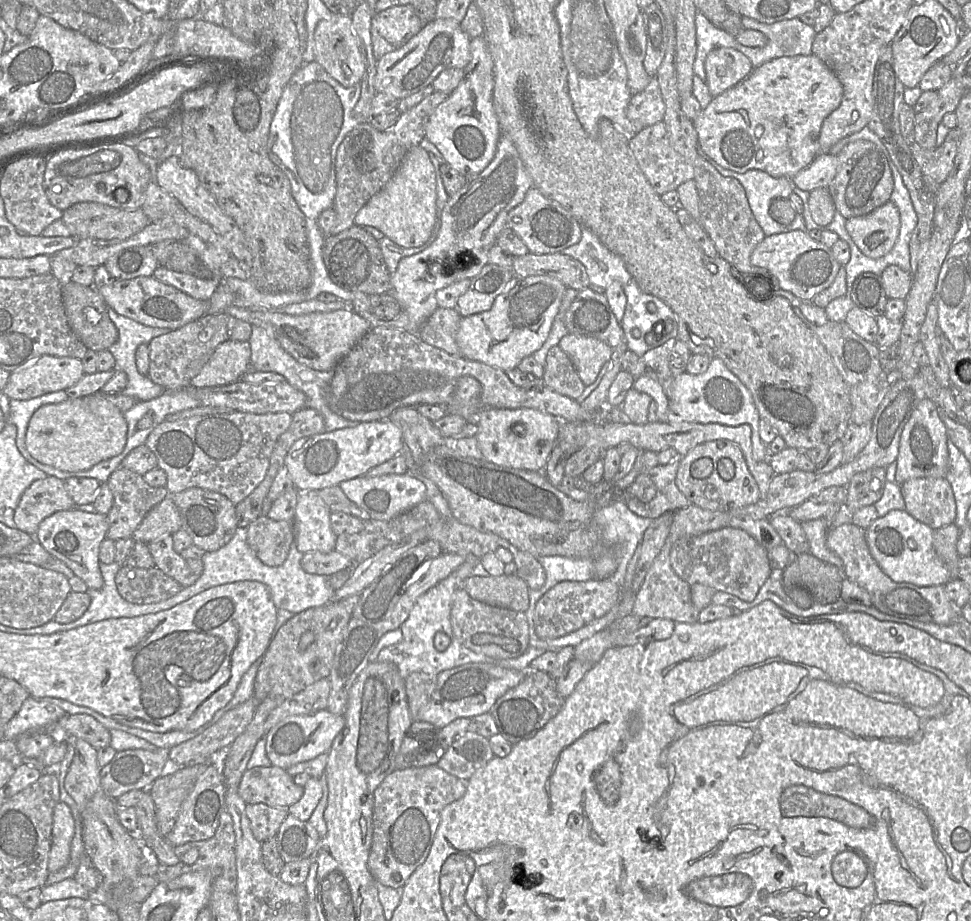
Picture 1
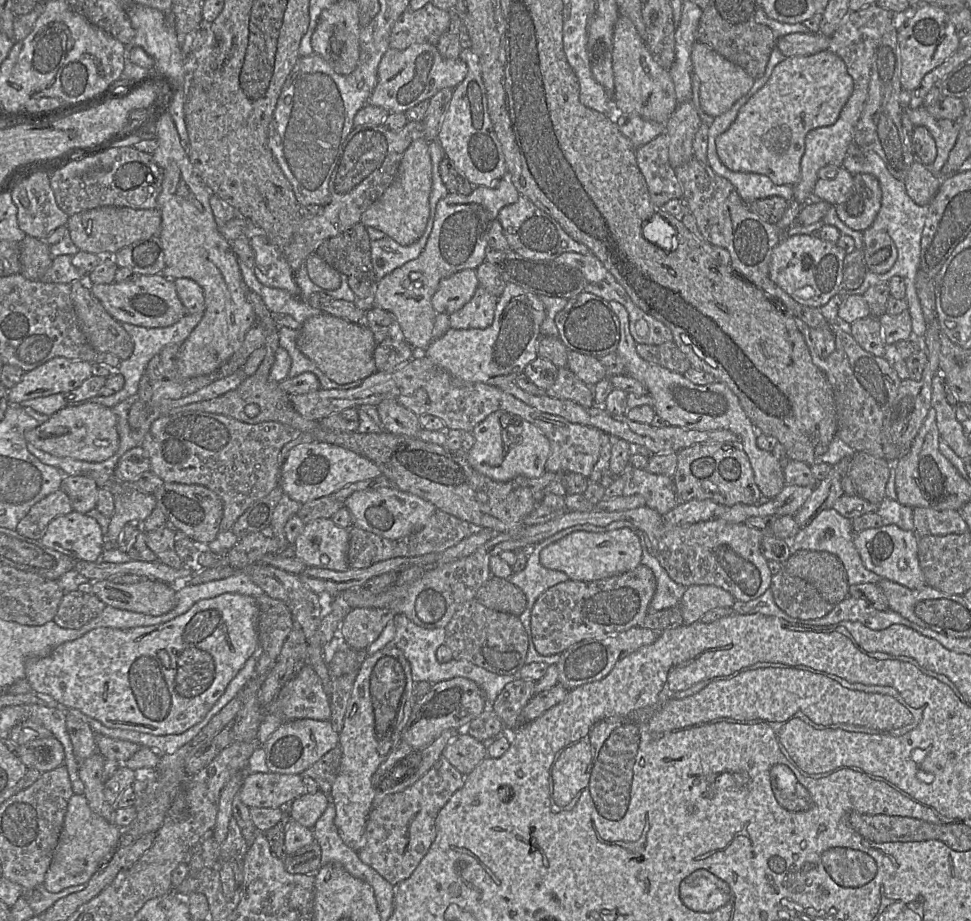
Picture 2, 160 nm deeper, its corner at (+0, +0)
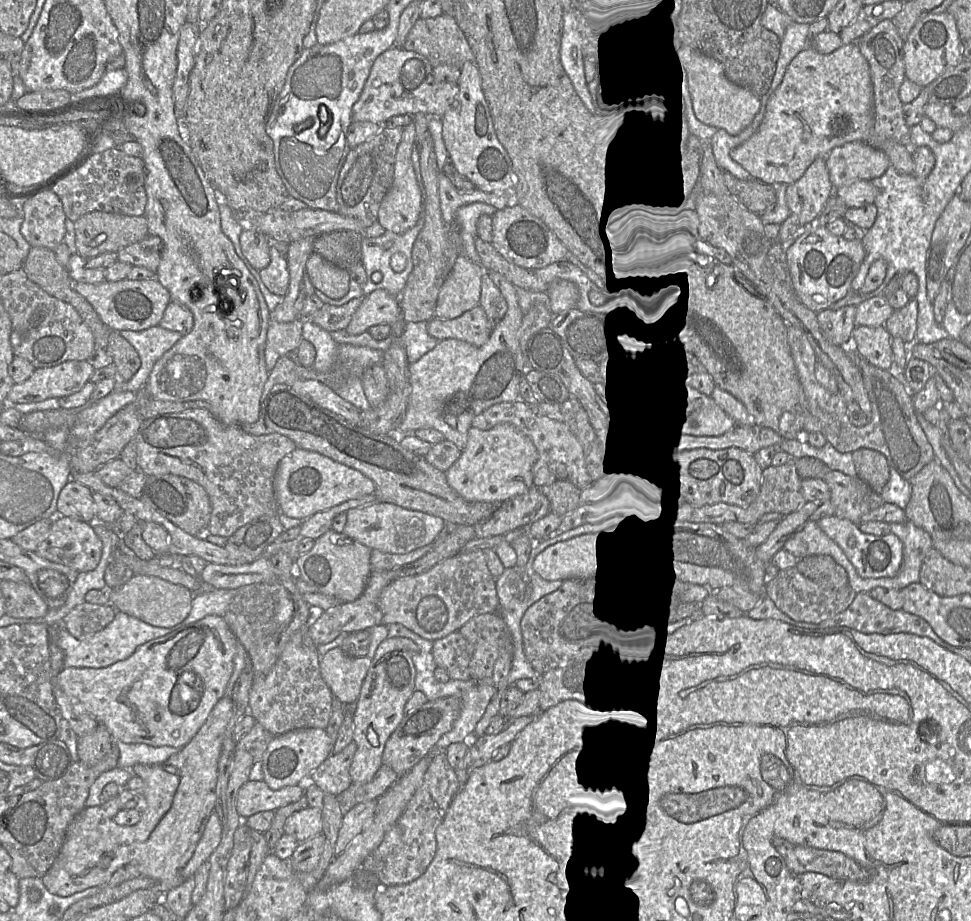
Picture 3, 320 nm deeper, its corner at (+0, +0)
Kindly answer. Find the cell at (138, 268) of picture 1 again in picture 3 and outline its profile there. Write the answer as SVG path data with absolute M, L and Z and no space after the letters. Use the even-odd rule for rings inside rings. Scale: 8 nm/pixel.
M148 234L144 239L117 251L117 260L129 263L132 266L143 267L156 273L162 248L161 239L156 235Z

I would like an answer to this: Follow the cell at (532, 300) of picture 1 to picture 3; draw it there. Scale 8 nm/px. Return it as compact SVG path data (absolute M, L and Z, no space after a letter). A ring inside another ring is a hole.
M490 270L490 277L507 302L504 317L482 346L448 338L439 341L432 350L409 364L411 394L405 416L398 426L402 433L433 428L463 449L475 416L495 404L521 399L519 383L528 370L526 355L519 342L524 313L518 303L517 287L494 270Z

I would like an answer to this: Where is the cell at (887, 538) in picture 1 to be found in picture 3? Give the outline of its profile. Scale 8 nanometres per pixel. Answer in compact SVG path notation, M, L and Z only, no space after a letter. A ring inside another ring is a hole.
M835 515L821 518L818 521L821 530L842 549L854 565L859 576L863 578L883 578L895 576L903 561L903 543L892 532L885 536L865 534L858 525L848 519Z

